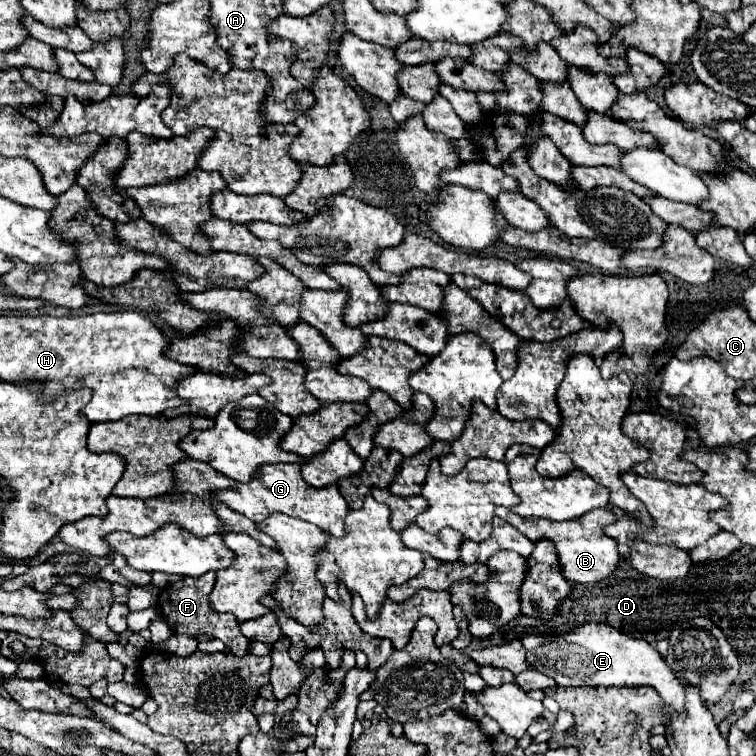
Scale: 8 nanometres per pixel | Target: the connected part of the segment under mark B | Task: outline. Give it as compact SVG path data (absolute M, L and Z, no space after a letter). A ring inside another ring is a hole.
M496 507L496 515L500 519L504 519L506 523L510 523L512 527L516 527L520 533L528 535L528 539L532 539L532 541L550 539L556 545L562 575L570 583L586 585L586 583L596 583L596 581L602 581L602 579L608 579L614 575L616 563L620 559L618 549L616 549L618 543L602 533L602 527L616 519L608 509L604 509L604 507L592 509L592 511L588 511L588 515L582 515L580 519L570 519L564 523L552 523L548 519L520 519L520 515L514 515L508 507Z

